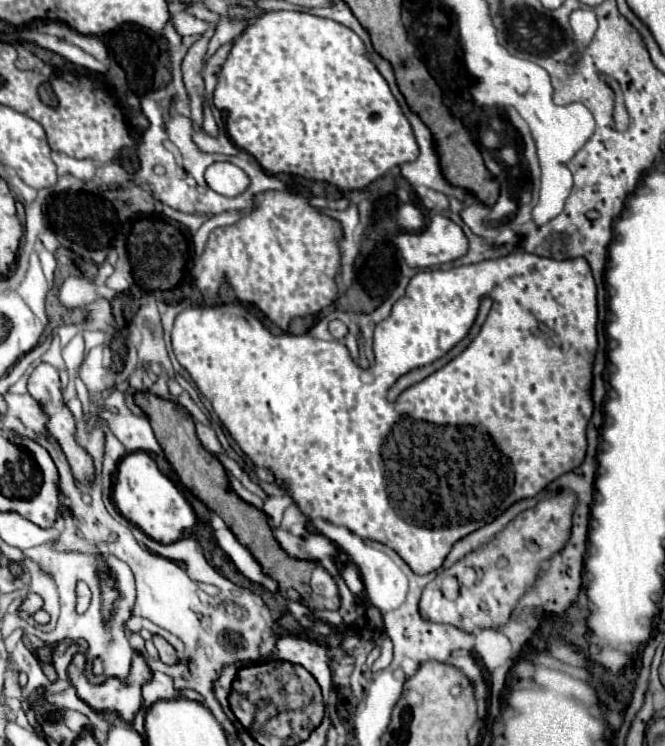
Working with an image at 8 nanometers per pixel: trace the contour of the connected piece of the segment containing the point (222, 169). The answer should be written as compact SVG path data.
M215 162L205 171L205 180L208 186L217 193L224 196L239 196L241 192L247 190L249 186L249 176L245 172L236 172L239 168L224 164L224 162Z

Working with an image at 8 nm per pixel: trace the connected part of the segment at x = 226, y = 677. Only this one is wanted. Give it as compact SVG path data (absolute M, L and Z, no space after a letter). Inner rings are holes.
M225 666L225 668L221 670L217 682L213 684L213 688L217 686L215 696L219 696L219 698L225 698L225 696L227 696L225 692L229 690L229 686L231 686L231 682L233 682L233 676L235 676L235 666ZM221 692L223 692L223 694L221 694Z

